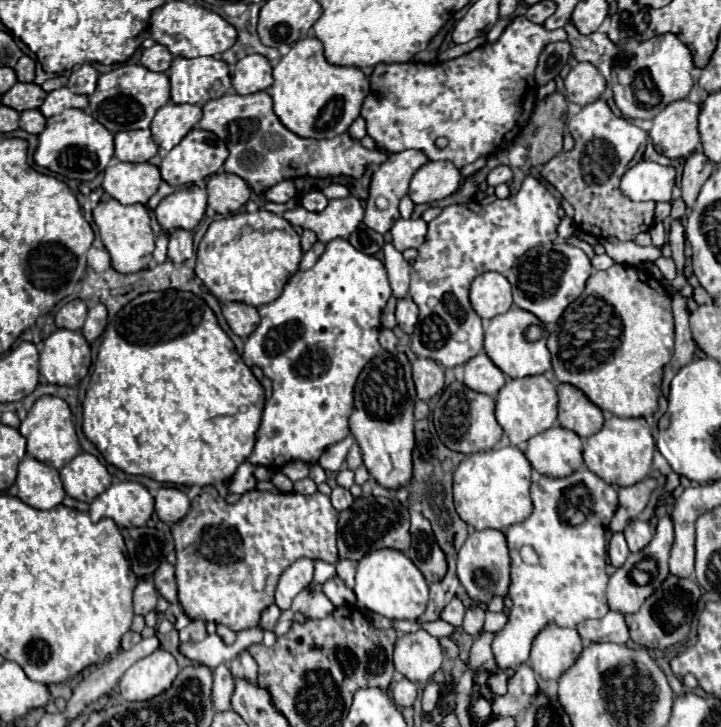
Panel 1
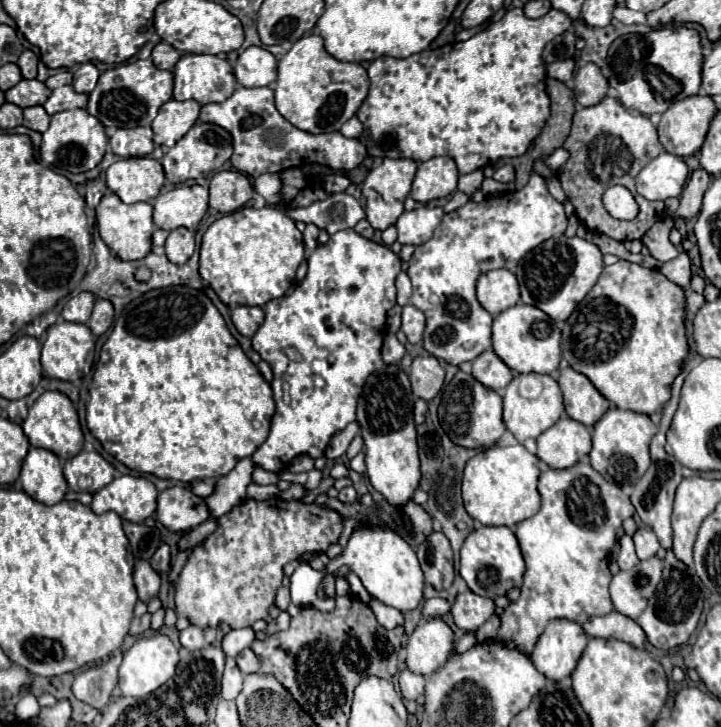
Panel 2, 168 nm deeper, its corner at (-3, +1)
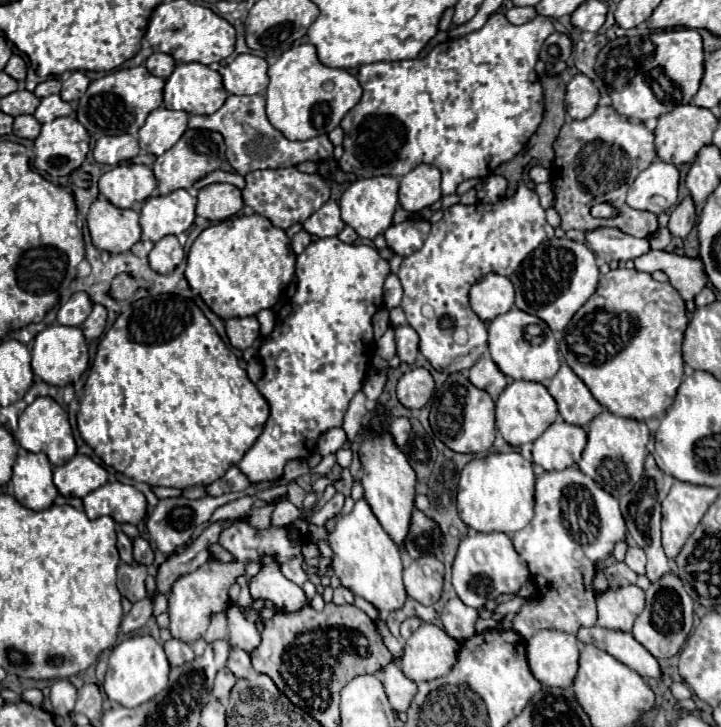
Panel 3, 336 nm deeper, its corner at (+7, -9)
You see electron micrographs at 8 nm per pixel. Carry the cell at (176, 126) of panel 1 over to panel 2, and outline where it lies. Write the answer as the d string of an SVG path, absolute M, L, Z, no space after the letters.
M169 99L159 109L159 115L153 119L153 141L155 145L173 147L197 121L201 105L197 101L175 101Z

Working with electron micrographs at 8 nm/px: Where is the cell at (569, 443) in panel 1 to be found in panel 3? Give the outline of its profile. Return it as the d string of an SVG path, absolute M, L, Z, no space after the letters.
M557 419L533 443L533 463L547 471L561 471L579 463L587 443L585 427L577 427Z

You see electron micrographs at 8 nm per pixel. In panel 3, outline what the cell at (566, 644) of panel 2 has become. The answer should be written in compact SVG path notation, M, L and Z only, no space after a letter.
M539 631L527 641L527 661L535 679L547 687L571 687L577 675L577 637L563 631Z

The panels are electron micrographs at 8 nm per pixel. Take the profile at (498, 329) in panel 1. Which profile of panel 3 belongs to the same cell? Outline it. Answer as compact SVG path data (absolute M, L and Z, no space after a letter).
M517 307L495 317L489 323L489 353L497 367L511 379L545 381L559 371L559 349L553 331L537 315L529 315Z

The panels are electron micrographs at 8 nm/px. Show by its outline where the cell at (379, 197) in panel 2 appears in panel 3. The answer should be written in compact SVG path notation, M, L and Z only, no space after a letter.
M385 175L371 177L371 179L359 179L359 181L351 183L343 191L341 201L339 201L343 223L353 227L359 237L375 239L377 235L383 235L385 229L393 223L393 213L397 207L397 191L399 191L397 179L385 177Z

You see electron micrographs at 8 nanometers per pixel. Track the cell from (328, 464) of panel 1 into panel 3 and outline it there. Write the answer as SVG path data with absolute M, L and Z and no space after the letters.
M333 427L329 431L325 431L325 435L321 435L321 439L317 441L317 451L325 457L329 453L335 453L337 449L341 449L347 441L347 435L341 427Z

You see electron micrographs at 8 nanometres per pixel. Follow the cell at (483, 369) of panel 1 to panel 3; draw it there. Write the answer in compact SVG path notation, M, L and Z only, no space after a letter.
M483 355L471 369L469 369L469 381L487 391L493 399L499 397L499 393L507 387L507 377L501 373L501 369L495 365L495 361L489 355Z

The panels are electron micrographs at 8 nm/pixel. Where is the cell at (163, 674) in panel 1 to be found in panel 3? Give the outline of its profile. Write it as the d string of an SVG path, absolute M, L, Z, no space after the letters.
M133 635L111 649L109 669L103 681L107 697L125 707L139 707L159 695L167 687L169 661L165 657L163 645L157 643L151 635Z

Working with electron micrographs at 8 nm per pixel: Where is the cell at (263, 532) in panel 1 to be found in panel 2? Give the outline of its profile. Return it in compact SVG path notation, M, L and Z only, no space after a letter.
M247 499L235 505L229 513L217 517L217 529L189 553L175 587L177 615L187 617L193 625L199 625L203 629L217 627L219 623L225 621L231 629L241 629L241 627L251 627L257 619L267 619L269 609L275 605L277 589L281 587L281 581L285 577L283 567L305 553L325 553L329 545L339 541L339 535L343 531L343 521L345 519L339 511L317 503L307 505L301 501L283 501L283 499L271 499L271 501Z

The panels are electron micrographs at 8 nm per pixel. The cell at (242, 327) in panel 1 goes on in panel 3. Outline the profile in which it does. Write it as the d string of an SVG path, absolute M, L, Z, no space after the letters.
M243 317L243 319L227 319L225 321L227 327L227 337L229 343L235 349L247 349L255 343L255 339L259 337L259 321L257 317Z

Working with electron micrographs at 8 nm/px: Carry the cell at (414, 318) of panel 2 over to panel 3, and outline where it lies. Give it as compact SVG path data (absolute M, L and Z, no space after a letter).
M395 327L395 341L397 341L397 357L407 363L413 365L419 353L419 335L417 331L413 331L413 327Z

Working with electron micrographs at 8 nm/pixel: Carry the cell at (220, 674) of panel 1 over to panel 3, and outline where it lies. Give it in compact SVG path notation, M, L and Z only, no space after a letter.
M223 667L217 677L215 677L215 687L213 687L213 695L221 701L221 703L227 703L227 697L229 697L229 691L233 689L233 685L237 683L237 677L227 669Z

